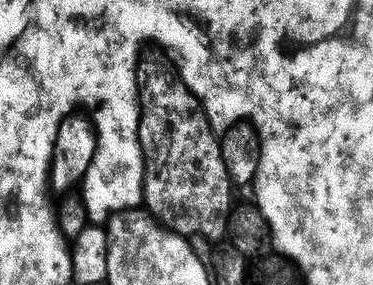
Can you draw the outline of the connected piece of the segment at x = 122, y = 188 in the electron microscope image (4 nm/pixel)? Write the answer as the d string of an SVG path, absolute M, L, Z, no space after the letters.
M108 117L108 145L96 145L90 171L84 177L82 200L93 226L107 226L107 221L115 213L124 215L144 205L144 153L140 142L140 121L132 121L132 141L128 141L128 133L120 133L120 125L124 125L120 117Z

